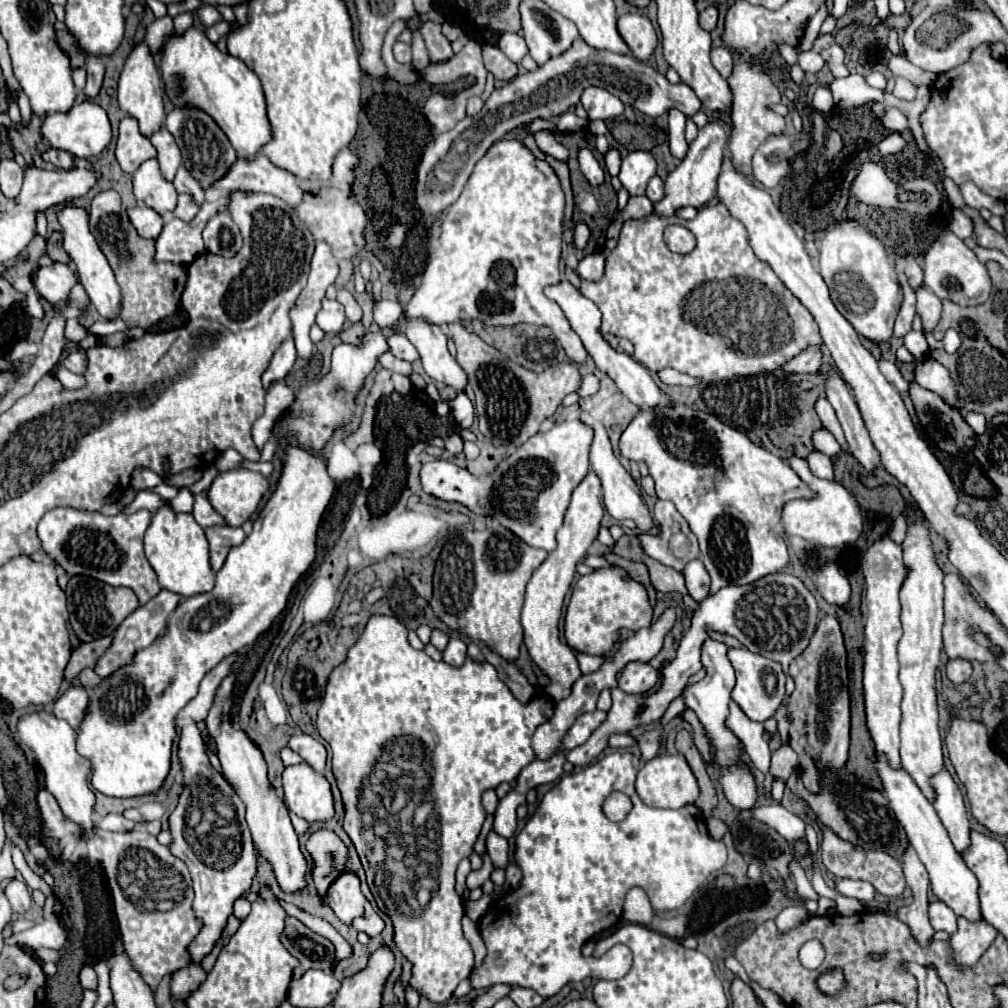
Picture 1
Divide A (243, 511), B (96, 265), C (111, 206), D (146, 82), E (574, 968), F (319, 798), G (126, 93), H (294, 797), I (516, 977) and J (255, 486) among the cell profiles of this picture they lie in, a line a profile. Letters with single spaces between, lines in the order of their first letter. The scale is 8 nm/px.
A J
B
C
D G
E I
F H

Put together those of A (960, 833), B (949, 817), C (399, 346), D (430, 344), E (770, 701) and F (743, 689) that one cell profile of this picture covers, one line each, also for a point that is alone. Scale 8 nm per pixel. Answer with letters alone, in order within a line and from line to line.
A B
C
D
E F

